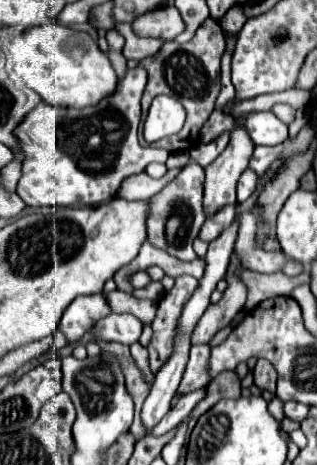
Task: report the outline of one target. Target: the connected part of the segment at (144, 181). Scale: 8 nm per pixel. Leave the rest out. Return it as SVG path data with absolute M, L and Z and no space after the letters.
M174 167L162 179L152 179L146 173L138 173L134 177L126 177L126 181L122 181L122 185L118 187L116 197L118 199L126 199L126 201L150 199L152 195L160 193L160 189L166 187L166 183L170 183L180 171L182 171L182 167Z

